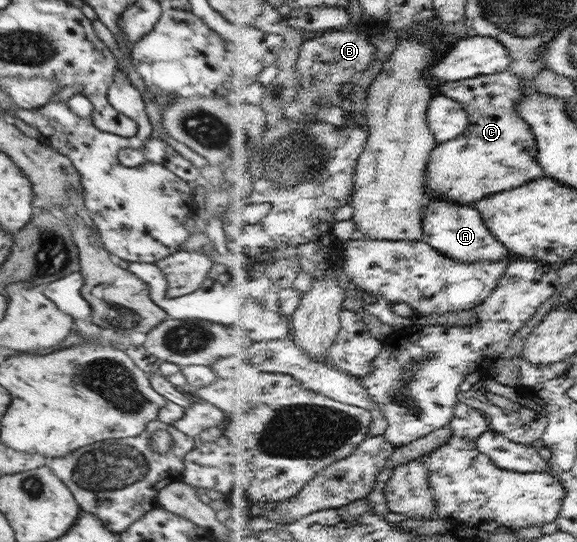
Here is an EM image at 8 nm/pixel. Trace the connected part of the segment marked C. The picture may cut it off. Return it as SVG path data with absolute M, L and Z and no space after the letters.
M506 71L474 78L448 81L440 86L440 93L456 99L464 106L471 119L468 128L458 137L445 143L438 143L432 153L427 170L426 196L443 198L458 204L472 204L488 194L518 188L530 180L546 176L539 161L539 146L531 124L516 110L518 100L523 100L523 80L517 74Z

